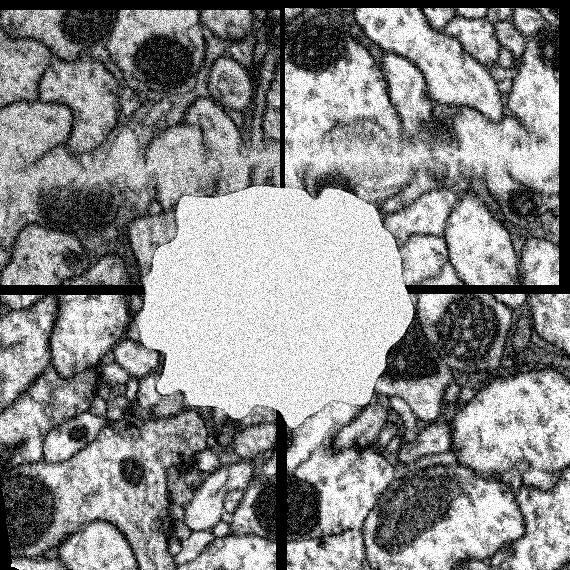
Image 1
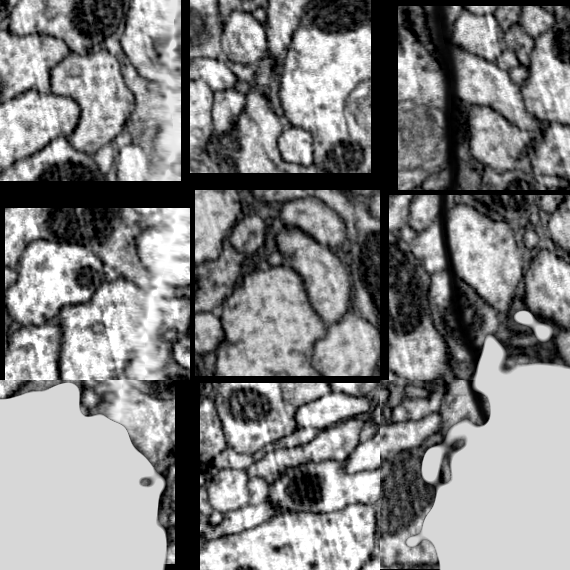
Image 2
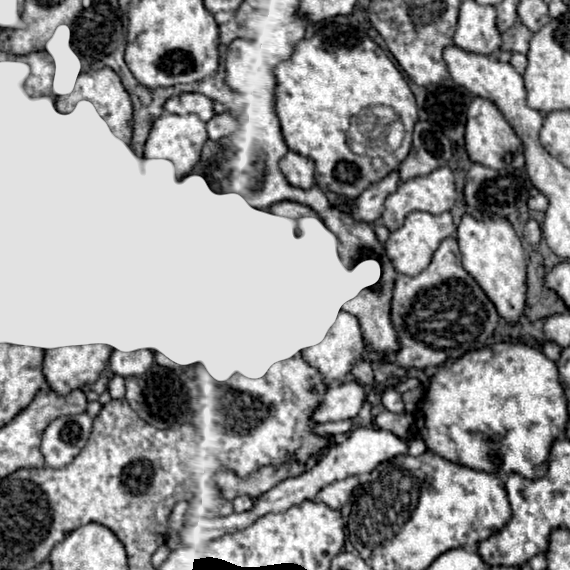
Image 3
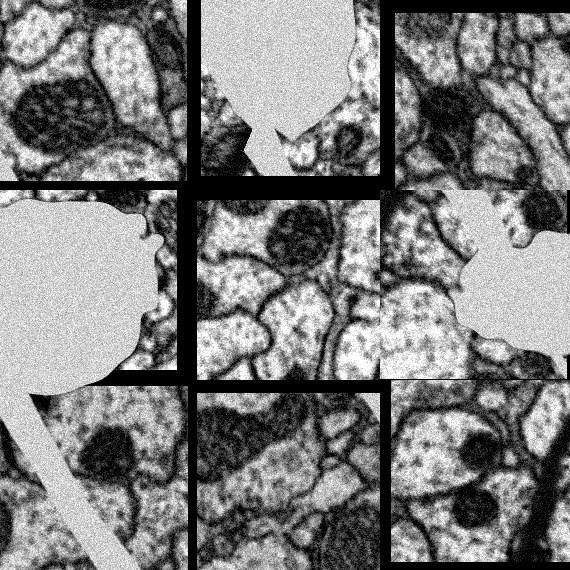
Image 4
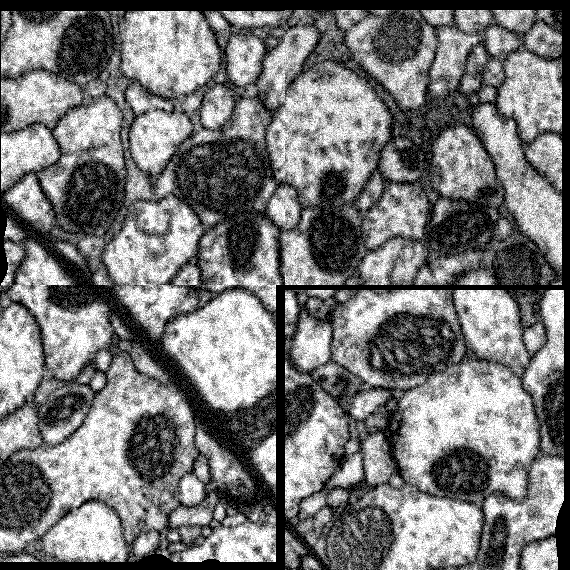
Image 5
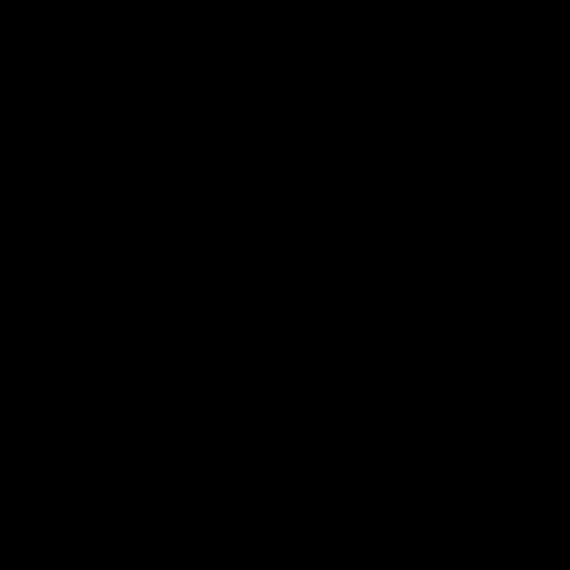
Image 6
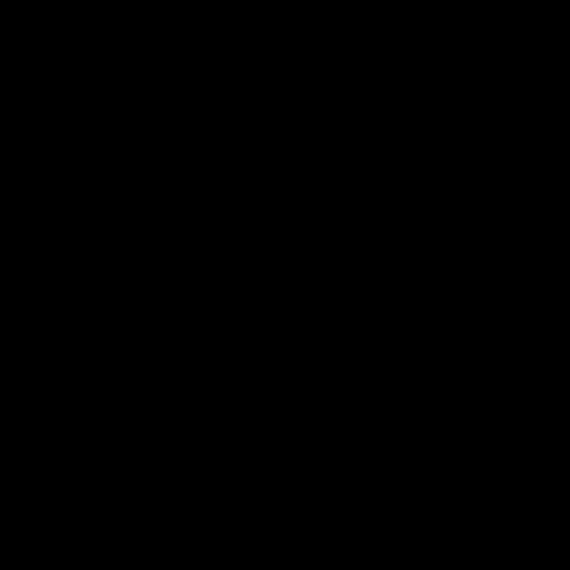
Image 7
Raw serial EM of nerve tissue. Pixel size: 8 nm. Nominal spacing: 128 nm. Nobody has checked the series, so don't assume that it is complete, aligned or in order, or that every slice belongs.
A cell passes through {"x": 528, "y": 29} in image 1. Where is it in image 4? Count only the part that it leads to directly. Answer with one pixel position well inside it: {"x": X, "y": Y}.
{"x": 531, "y": 27}

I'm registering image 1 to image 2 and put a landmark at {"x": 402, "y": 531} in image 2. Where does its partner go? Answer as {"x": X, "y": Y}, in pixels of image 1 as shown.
{"x": 401, "y": 553}

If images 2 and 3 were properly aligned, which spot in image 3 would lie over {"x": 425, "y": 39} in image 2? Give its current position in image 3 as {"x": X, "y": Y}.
{"x": 386, "y": 38}

